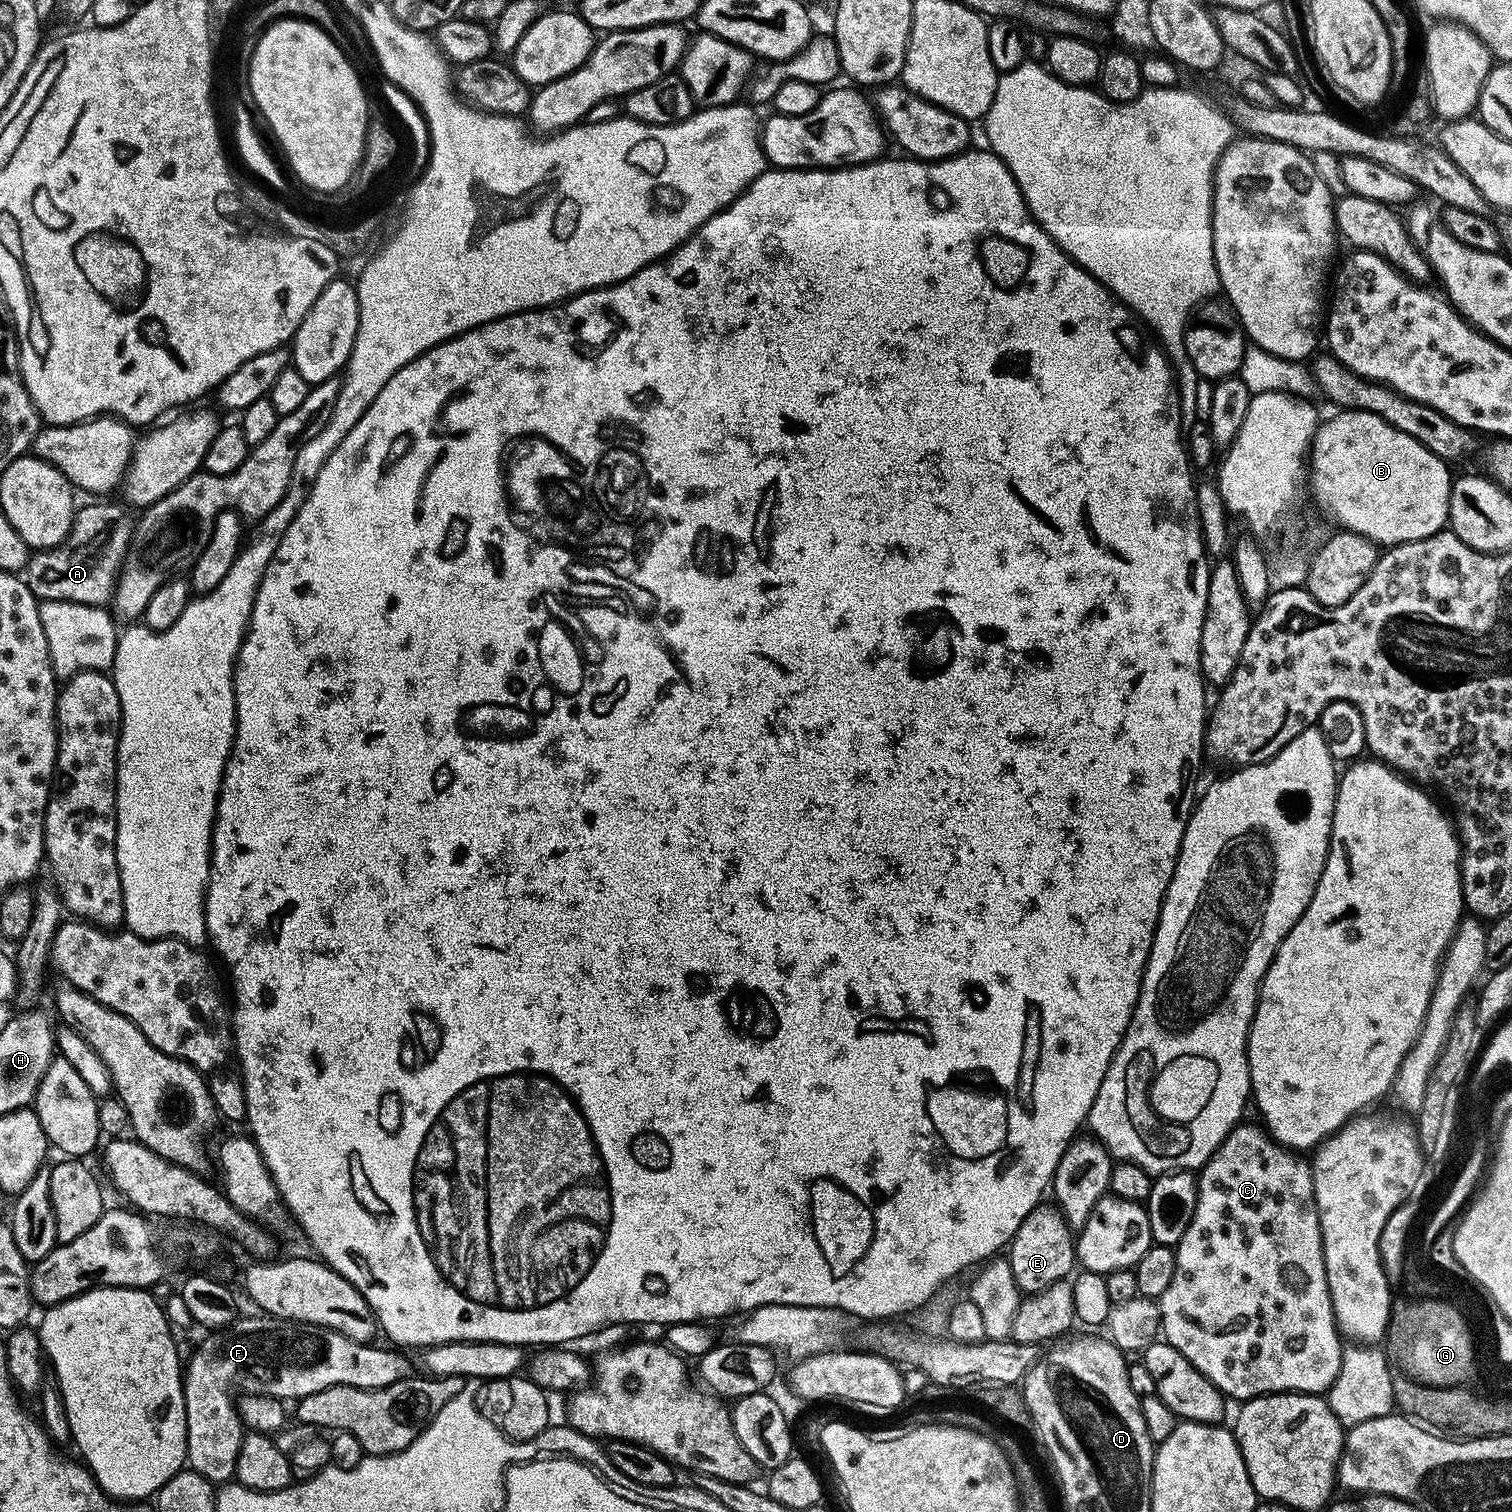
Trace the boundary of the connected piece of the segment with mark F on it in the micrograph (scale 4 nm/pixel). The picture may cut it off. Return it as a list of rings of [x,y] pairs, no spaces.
[[[267,1314],[256,1315],[260,1316],[248,1316],[245,1320],[244,1317],[238,1318],[233,1324],[228,1325],[227,1328],[209,1331],[207,1335],[205,1335],[208,1337],[197,1346],[196,1353],[194,1353],[189,1360],[187,1357],[186,1367],[182,1372],[184,1401],[186,1402],[186,1446],[188,1447],[188,1459],[186,1464],[191,1471],[202,1474],[216,1486],[223,1485],[225,1482],[231,1481],[233,1477],[235,1477],[238,1452],[246,1435],[246,1427],[243,1421],[240,1420],[239,1410],[237,1408],[237,1397],[232,1397],[232,1388],[244,1388],[242,1390],[251,1390],[253,1393],[273,1396],[283,1402],[290,1402],[290,1400],[292,1400],[291,1402],[296,1402],[299,1401],[301,1396],[313,1396],[315,1392],[321,1392],[322,1390],[331,1388],[333,1384],[349,1384],[355,1388],[385,1388],[399,1380],[408,1379],[414,1372],[411,1362],[403,1356],[403,1354],[405,1355],[403,1351],[394,1350],[398,1352],[391,1352],[388,1348],[375,1348],[375,1343],[351,1340],[342,1335],[338,1330],[327,1328],[326,1326],[318,1326],[317,1324],[298,1324],[295,1320],[277,1320],[275,1316]]]

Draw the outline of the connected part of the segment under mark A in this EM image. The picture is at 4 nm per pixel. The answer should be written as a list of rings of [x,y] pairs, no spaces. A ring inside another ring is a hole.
[[[119,502],[120,504],[88,504],[79,509],[76,513],[76,519],[72,522],[72,528],[68,531],[67,538],[62,541],[58,546],[53,548],[42,548],[36,551],[33,551],[28,557],[28,565],[24,567],[22,573],[22,579],[32,593],[36,595],[37,601],[43,600],[54,600],[60,599],[65,600],[66,602],[74,603],[84,603],[104,606],[111,601],[112,593],[116,591],[116,582],[120,578],[121,571],[124,567],[124,557],[128,554],[128,549],[132,547],[134,543],[134,535],[132,536],[132,531],[136,528],[136,520],[132,517],[133,509],[129,507],[127,503]]]

